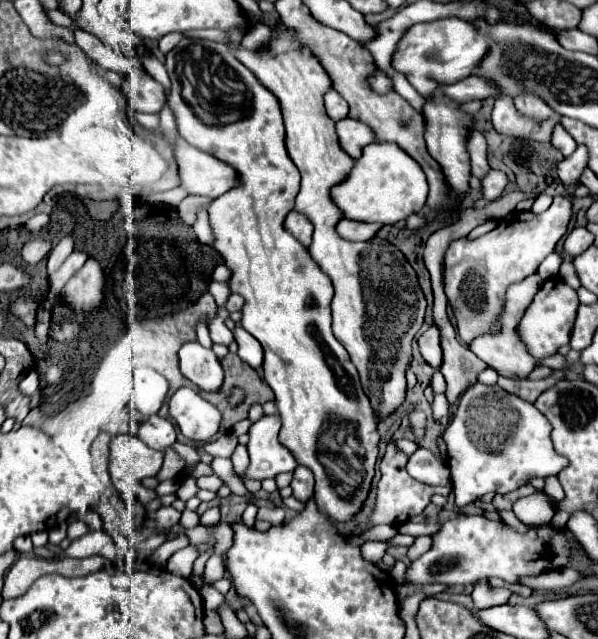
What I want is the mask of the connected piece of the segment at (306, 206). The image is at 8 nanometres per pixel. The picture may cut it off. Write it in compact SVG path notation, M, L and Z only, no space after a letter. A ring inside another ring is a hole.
M281 21L277 23L269 45L255 51L239 45L231 47L231 53L277 97L281 105L285 147L301 173L295 211L313 223L315 231L309 253L335 287L331 301L333 335L347 349L357 367L363 391L369 397L377 419L383 419L405 399L405 371L411 363L411 343L425 317L427 301L417 283L417 275L405 255L397 247L387 247L385 239L351 243L341 239L335 231L343 213L331 199L331 187L347 179L355 159L339 145L335 121L325 113L323 95L331 91L331 79L315 53Z

